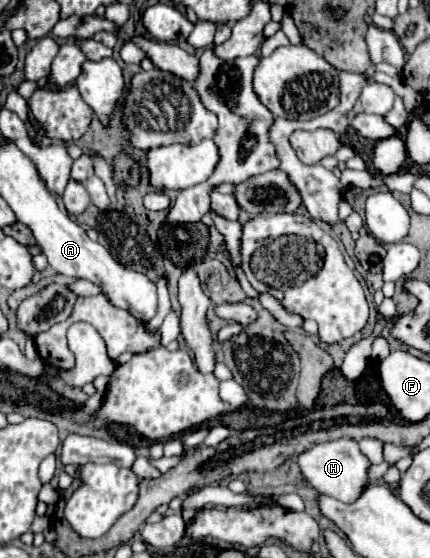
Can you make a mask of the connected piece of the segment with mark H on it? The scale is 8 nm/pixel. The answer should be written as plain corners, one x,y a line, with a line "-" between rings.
338,438
338,440
328,440
320,442
296,456
296,462
300,466
300,472
304,478
318,490
324,492
336,500
342,502
354,502
358,498
358,492
362,492
362,484
368,480
366,478
366,468
368,468
368,458
362,454
358,448
358,442
352,438

